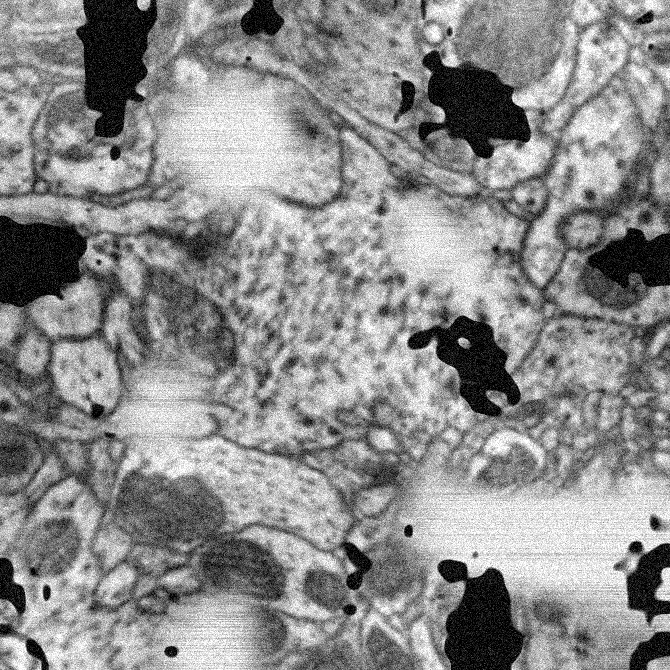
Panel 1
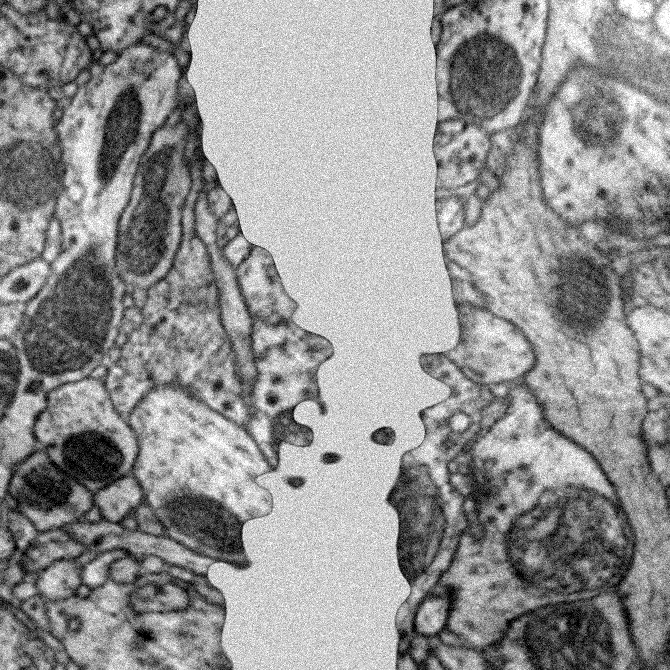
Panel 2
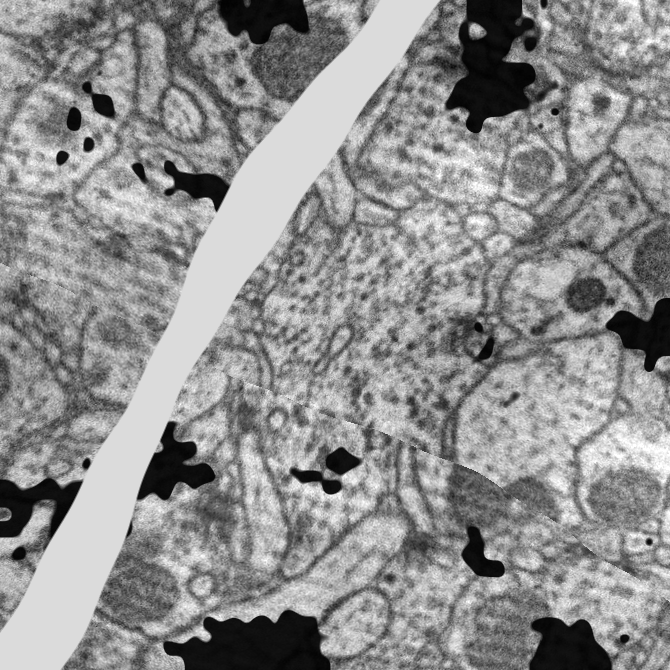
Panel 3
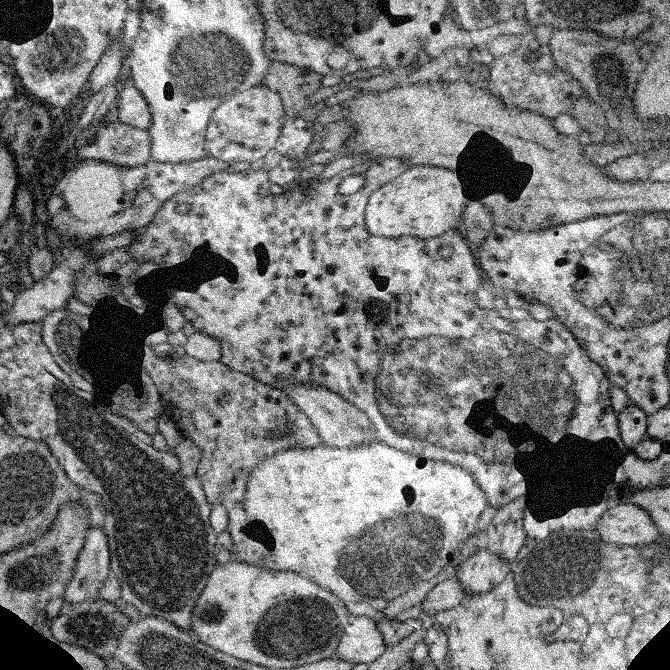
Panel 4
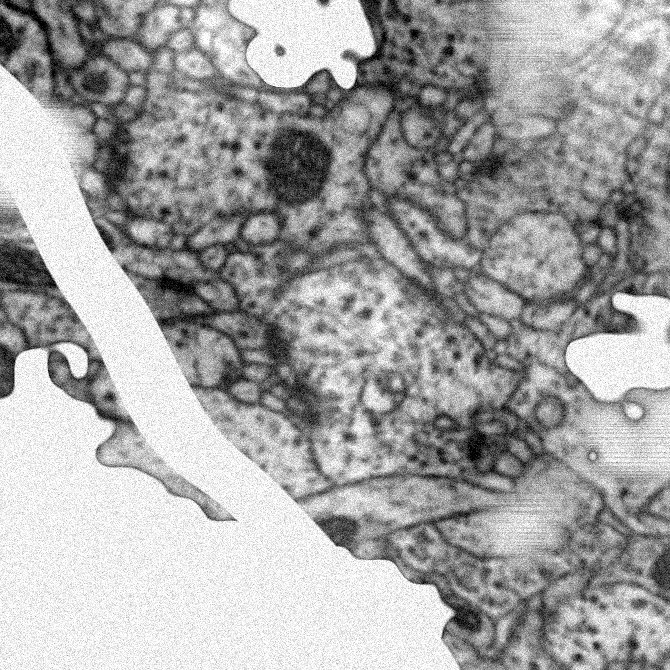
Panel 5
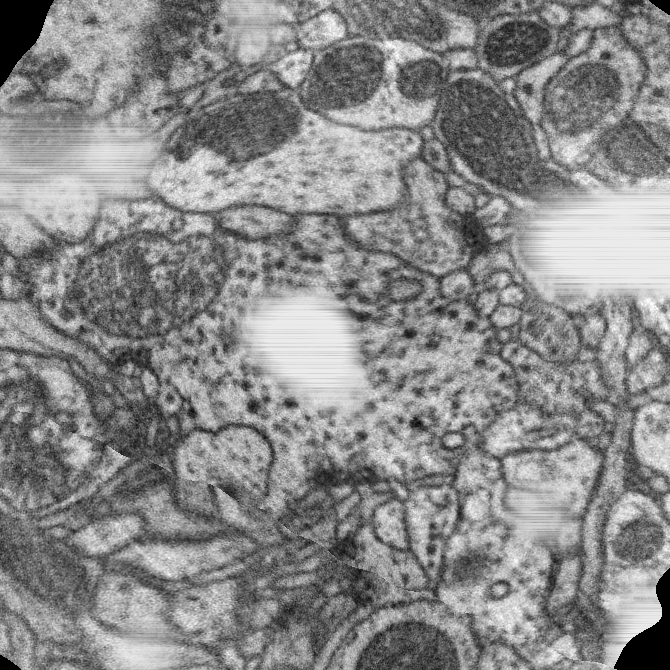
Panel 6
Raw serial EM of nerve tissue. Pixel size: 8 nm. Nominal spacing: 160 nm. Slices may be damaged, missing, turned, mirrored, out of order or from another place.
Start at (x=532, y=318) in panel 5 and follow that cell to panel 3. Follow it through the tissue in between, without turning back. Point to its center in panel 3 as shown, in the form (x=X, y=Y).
(x=101, y=425)

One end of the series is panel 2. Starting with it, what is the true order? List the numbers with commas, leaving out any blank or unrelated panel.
2, 4, 6, 1, 3, 5

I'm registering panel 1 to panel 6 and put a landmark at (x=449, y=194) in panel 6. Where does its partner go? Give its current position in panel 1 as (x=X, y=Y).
(x=367, y=509)

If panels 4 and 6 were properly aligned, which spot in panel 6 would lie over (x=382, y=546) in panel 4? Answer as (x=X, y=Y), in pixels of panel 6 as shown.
(x=240, y=139)

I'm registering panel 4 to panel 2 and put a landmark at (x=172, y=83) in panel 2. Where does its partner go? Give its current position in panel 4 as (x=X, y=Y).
(x=8, y=303)

